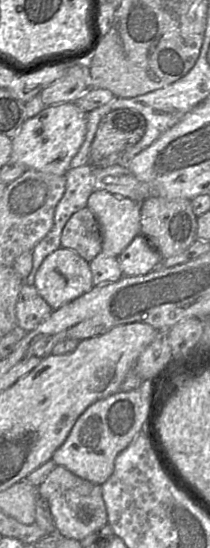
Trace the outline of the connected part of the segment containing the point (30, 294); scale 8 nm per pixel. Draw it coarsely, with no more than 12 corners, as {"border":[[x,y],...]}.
{"border":[[23,283],[18,328],[28,333],[52,312],[36,287]]}

